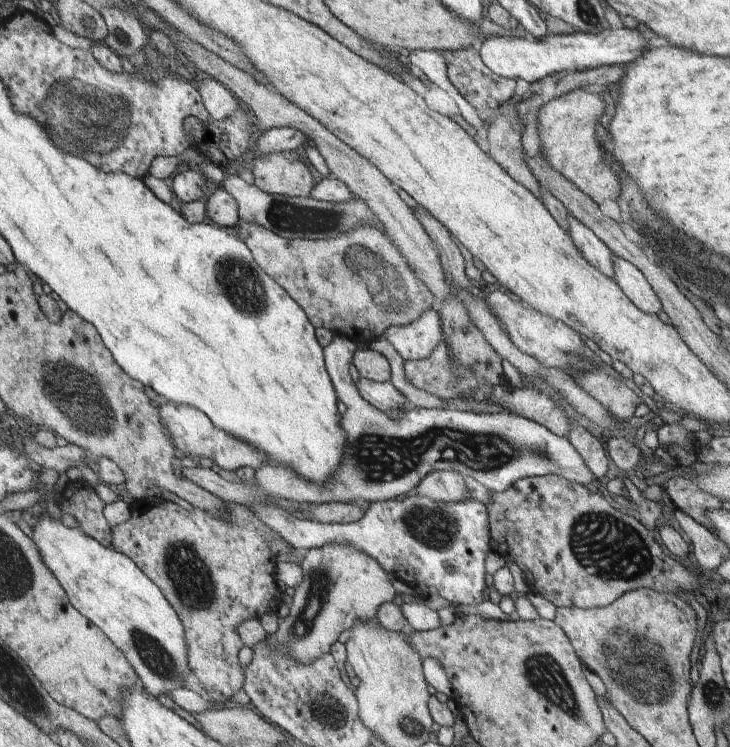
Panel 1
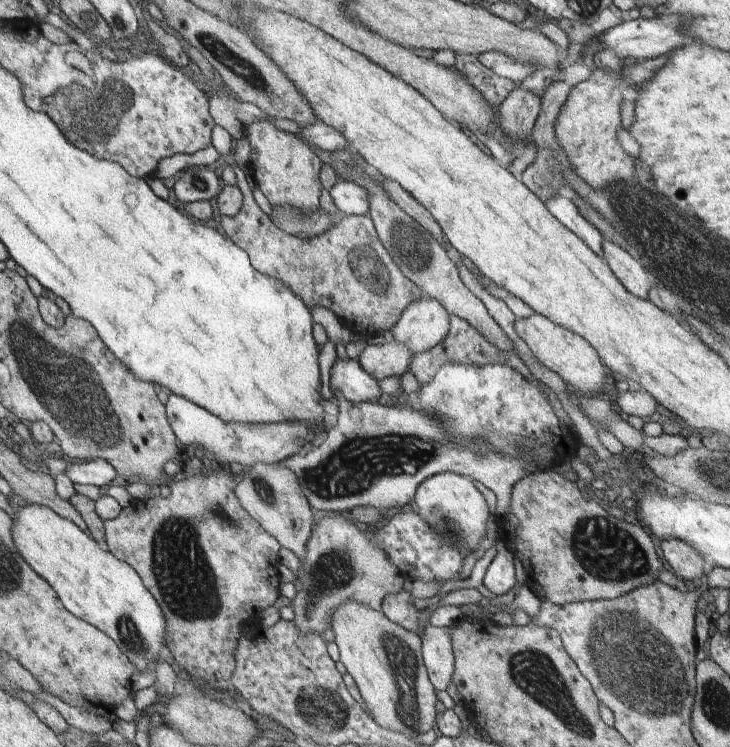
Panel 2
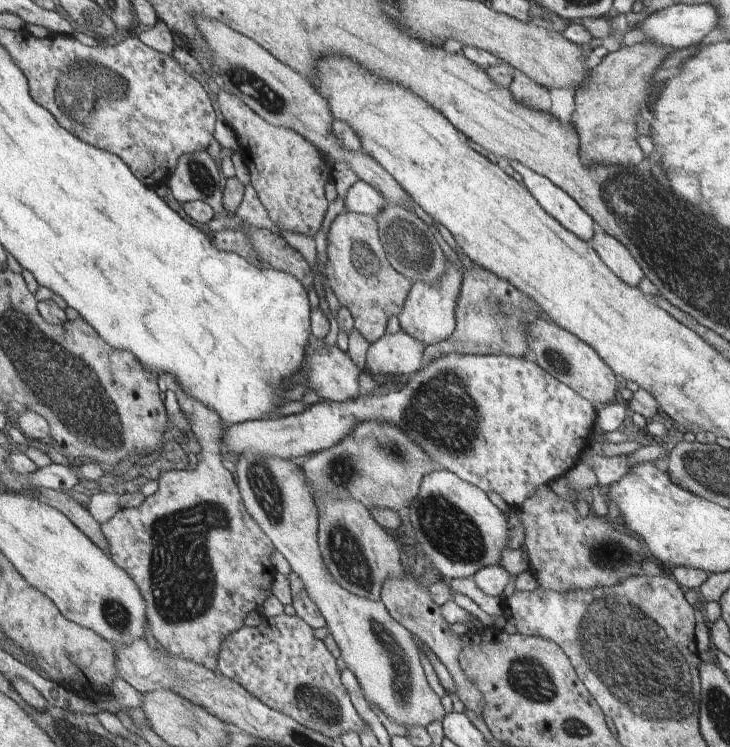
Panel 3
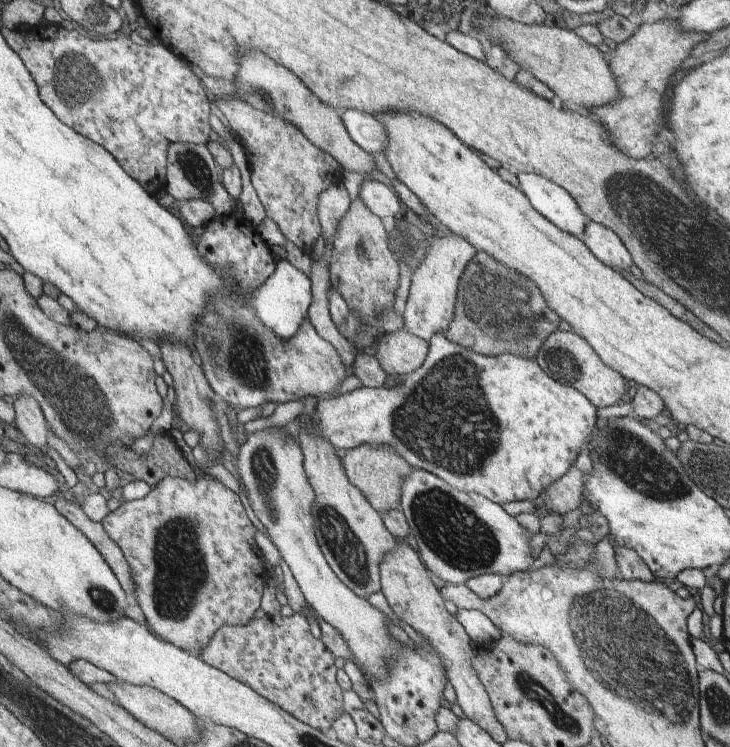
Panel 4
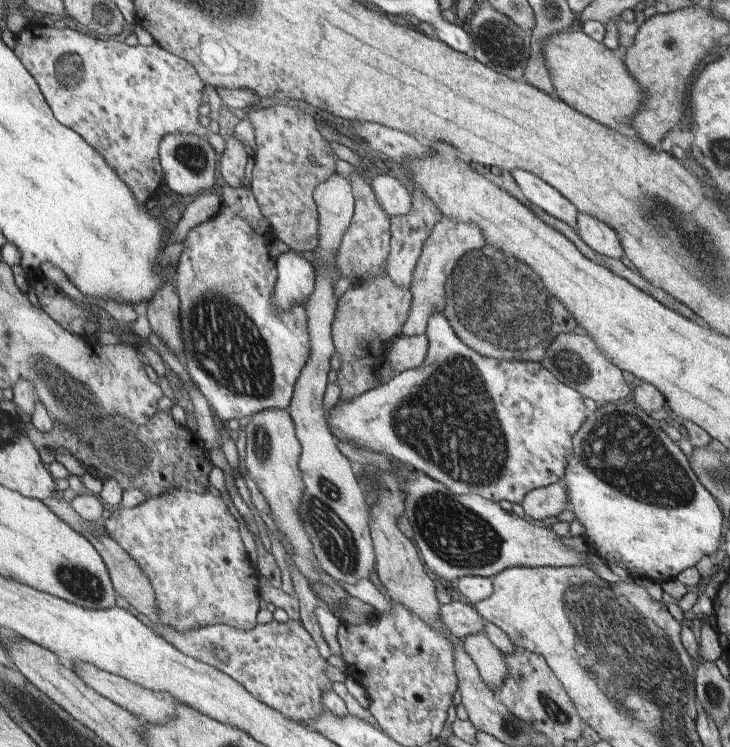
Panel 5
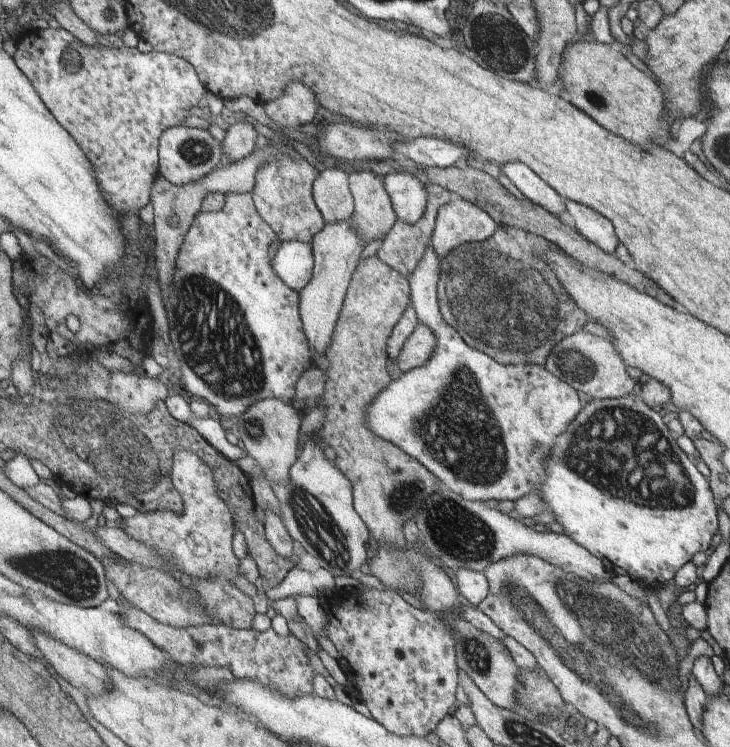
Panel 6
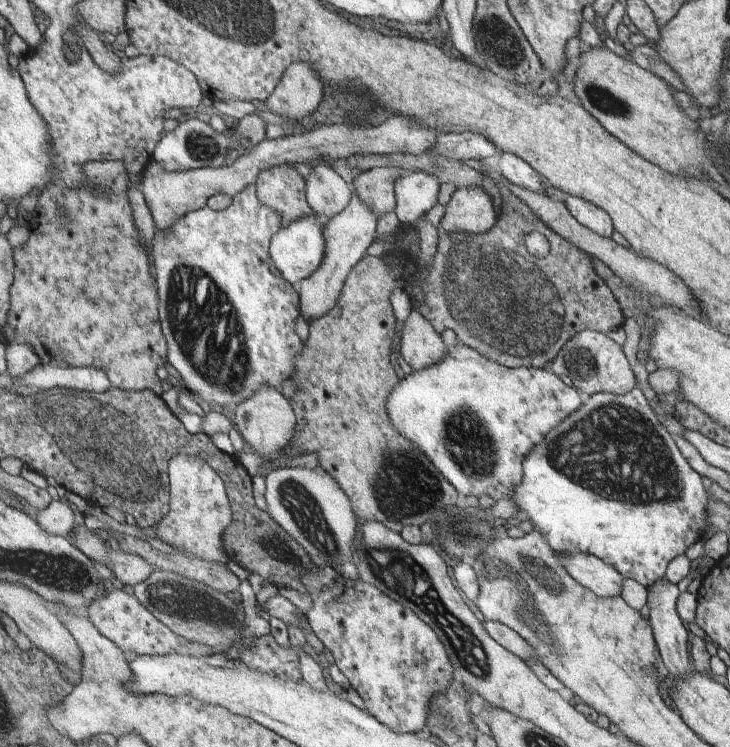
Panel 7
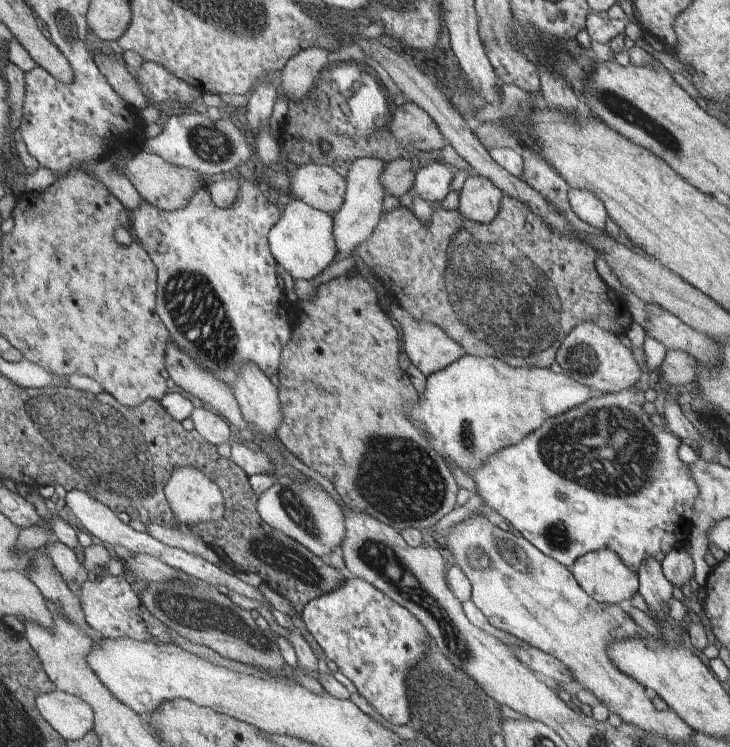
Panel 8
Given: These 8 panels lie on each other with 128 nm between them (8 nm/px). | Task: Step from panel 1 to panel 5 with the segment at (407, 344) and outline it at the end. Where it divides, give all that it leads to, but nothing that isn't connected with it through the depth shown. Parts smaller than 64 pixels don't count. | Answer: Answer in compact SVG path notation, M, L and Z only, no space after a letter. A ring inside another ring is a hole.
M443 216L433 228L423 244L418 257L413 279L409 286L411 292L411 310L407 322L399 335L415 337L427 332L429 319L437 313L444 312L447 306L446 286L451 278L456 264L470 251L477 251L486 245L486 241L479 225L474 223L455 223L452 219Z

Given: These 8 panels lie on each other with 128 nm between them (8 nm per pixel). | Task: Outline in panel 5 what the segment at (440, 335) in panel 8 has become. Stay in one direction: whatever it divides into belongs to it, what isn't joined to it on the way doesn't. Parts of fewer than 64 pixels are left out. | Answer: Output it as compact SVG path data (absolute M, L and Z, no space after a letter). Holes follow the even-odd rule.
M426 334L415 337L398 335L396 340L389 344L385 362L398 374L419 367L427 358L429 350L430 341Z

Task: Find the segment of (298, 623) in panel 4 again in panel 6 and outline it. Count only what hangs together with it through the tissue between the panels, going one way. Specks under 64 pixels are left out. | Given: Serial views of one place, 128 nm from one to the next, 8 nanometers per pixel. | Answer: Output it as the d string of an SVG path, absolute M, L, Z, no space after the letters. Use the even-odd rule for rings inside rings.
M124 604L120 608L121 615L129 627L143 632L180 665L224 667L230 670L236 679L258 681L260 684L280 691L289 699L314 694L314 670L312 670L308 654L304 650L304 643L291 632L277 634L272 627L263 632L256 629L237 629L222 622L173 627L157 621L140 609L126 610Z

